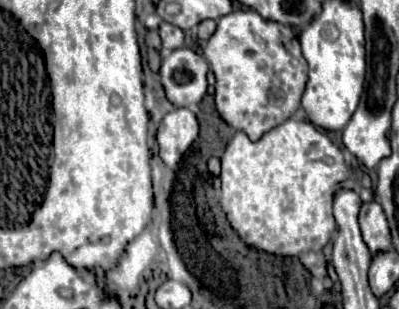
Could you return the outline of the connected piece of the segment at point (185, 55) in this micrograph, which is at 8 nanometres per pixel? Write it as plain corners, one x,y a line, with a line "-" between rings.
175,49
161,65
161,83
175,107
197,105
207,93
209,63
195,49

